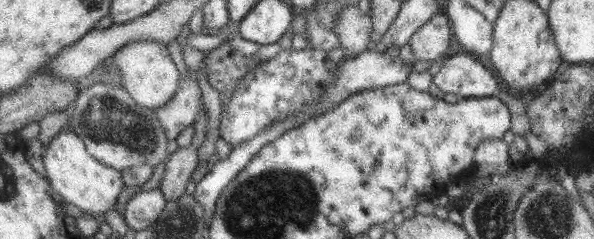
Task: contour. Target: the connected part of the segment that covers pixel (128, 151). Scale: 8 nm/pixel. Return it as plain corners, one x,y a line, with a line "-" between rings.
101,82
82,90
70,112
73,131
78,134
92,157
118,171
138,165
155,167
169,160
169,137
154,110
138,105
123,87
110,87

